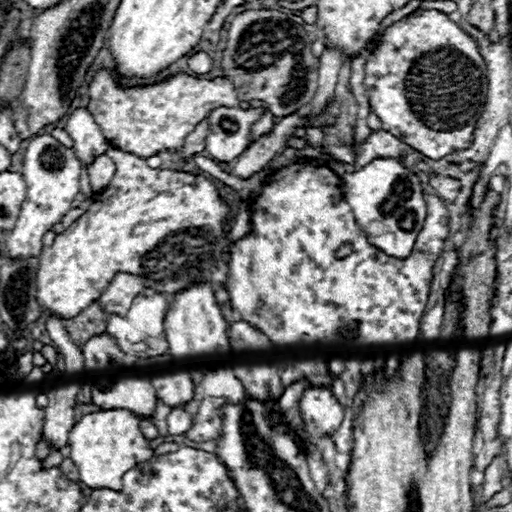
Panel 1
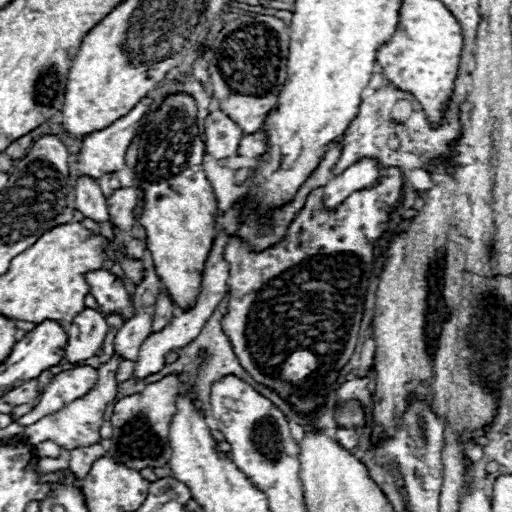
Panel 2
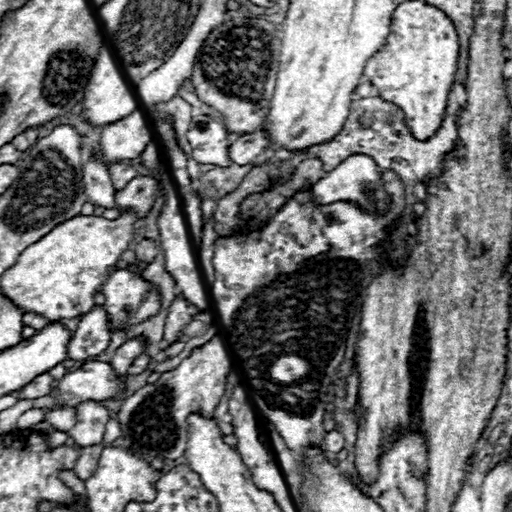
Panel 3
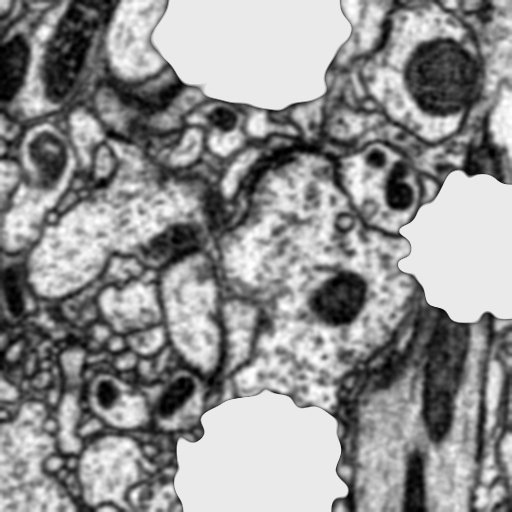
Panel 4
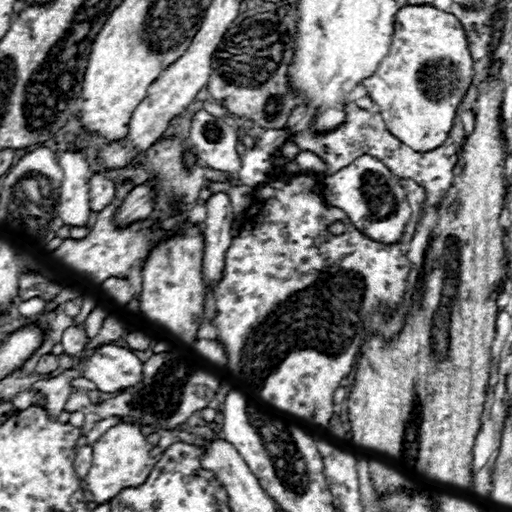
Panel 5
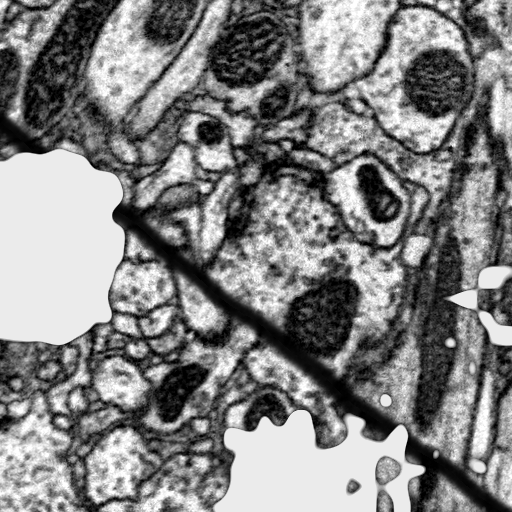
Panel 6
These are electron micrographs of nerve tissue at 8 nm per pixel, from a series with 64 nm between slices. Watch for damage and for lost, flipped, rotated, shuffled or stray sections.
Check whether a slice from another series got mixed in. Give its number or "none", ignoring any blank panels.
none

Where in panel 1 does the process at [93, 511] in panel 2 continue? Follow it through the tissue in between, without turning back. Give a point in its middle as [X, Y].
[102, 446]

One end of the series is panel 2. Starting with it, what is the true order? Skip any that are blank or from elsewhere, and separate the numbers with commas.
2, 3, 5, 6, 4, 1

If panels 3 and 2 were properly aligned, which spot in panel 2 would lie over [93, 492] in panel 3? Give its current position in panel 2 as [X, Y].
[85, 495]

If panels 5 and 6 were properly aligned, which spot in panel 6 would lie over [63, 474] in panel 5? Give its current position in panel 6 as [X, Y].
[61, 482]

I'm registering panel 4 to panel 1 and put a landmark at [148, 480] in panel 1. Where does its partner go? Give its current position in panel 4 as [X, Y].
[150, 494]

